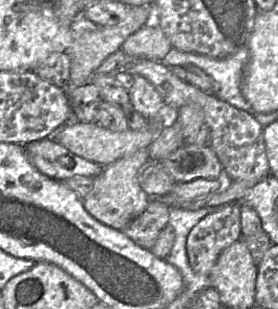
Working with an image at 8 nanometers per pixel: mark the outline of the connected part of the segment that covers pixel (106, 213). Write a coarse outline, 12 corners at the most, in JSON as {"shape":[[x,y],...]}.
{"shape":[[145,148],[103,167],[82,199],[124,229],[148,206],[138,181]]}

